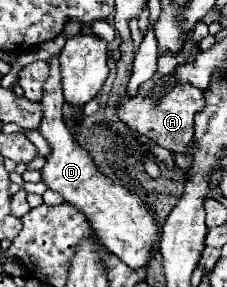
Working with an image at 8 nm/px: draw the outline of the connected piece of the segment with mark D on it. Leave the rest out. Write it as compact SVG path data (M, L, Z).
M51 57L49 61L49 79L43 83L43 119L41 119L41 133L49 141L53 153L47 157L45 167L41 169L43 181L49 189L63 195L63 199L71 205L75 205L79 211L85 213L87 221L91 223L93 231L97 233L99 241L117 255L125 265L129 265L133 271L147 269L149 261L155 253L155 241L157 237L157 215L155 211L135 193L131 193L127 187L121 187L113 179L101 175L91 161L89 153L79 147L79 143L73 141L73 135L63 123L61 107L63 107L63 89L61 89L61 65L59 57Z

